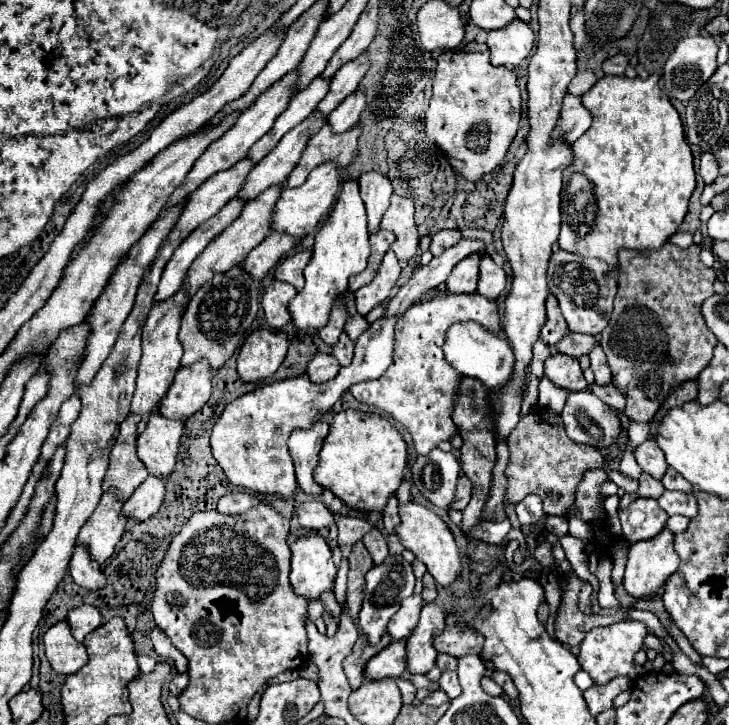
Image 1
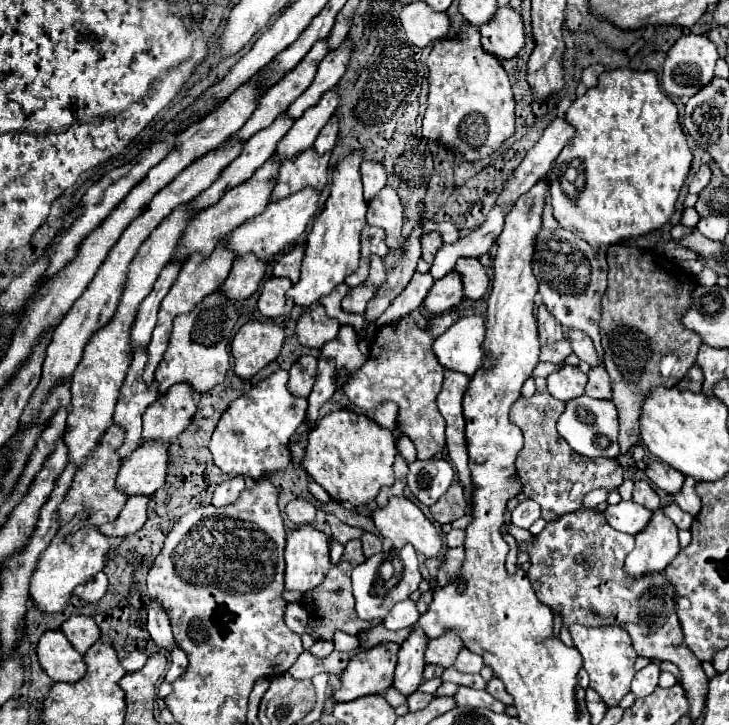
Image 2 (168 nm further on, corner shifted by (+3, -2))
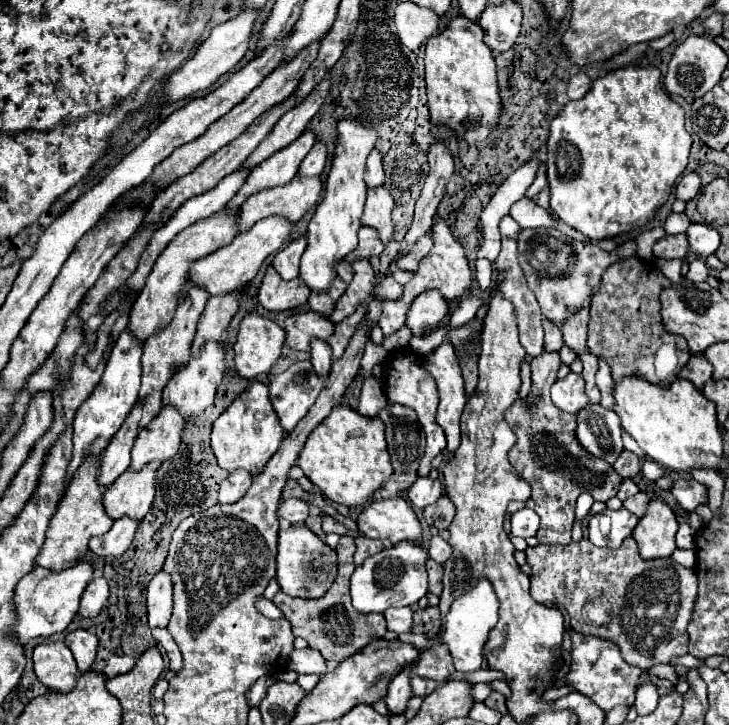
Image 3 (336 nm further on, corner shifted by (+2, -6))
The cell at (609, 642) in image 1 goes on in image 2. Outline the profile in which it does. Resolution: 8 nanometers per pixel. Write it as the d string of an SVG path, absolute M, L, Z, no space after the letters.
M571 626L569 628L575 648L583 656L583 668L589 672L591 688L603 698L607 706L617 706L619 700L629 692L631 680L635 678L635 658L637 652L633 648L631 636L625 634L621 626L607 626L607 628L585 628L585 626Z

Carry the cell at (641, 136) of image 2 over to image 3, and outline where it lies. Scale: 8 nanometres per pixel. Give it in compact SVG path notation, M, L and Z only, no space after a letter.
M626 66L612 70L604 78L596 78L582 100L568 102L550 124L546 142L550 206L562 222L586 234L590 240L602 240L640 228L648 224L668 200L672 186L688 164L690 144L692 136L684 128L684 110L664 92L658 68Z

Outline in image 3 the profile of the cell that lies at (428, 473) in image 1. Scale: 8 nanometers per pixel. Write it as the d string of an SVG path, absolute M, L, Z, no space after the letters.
M418 478L410 488L408 488L408 500L412 506L424 508L428 504L434 504L442 496L442 484L440 480L432 478Z

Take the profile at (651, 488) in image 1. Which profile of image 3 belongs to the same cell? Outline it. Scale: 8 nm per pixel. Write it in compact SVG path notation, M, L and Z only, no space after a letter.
M638 492L636 496L630 496L628 500L624 500L624 504L622 504L622 508L626 508L626 510L630 510L634 516L638 516L638 518L642 518L642 514L646 512L646 504L648 504L648 494L644 494L644 492Z

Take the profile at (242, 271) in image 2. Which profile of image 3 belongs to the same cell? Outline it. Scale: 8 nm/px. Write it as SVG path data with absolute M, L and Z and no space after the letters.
M228 294L226 298L208 298L208 304L198 320L198 330L192 342L192 354L198 356L206 342L222 342L224 332L232 320L232 316L238 312L238 294Z

